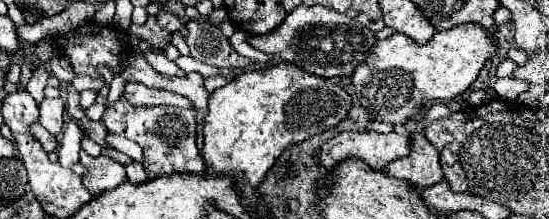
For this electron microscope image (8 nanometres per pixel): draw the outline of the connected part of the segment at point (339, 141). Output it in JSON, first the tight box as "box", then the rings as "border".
{"box":[317,131,411,171],"border":[[[343,131],[321,145],[317,155],[325,169],[333,169],[347,157],[359,157],[371,167],[383,171],[395,159],[411,153],[411,133],[375,133],[375,131]]]}

